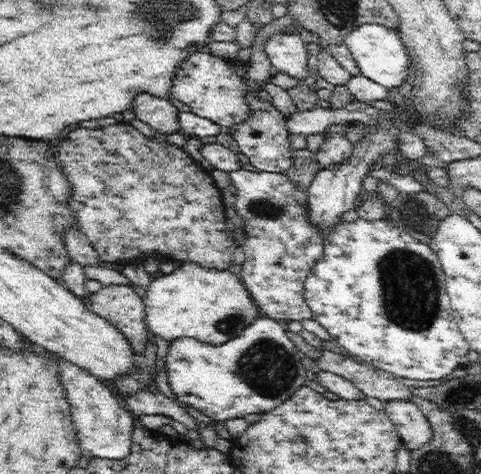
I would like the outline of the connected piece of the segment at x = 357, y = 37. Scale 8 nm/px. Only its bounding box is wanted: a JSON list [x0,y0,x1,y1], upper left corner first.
[344,23,411,90]

